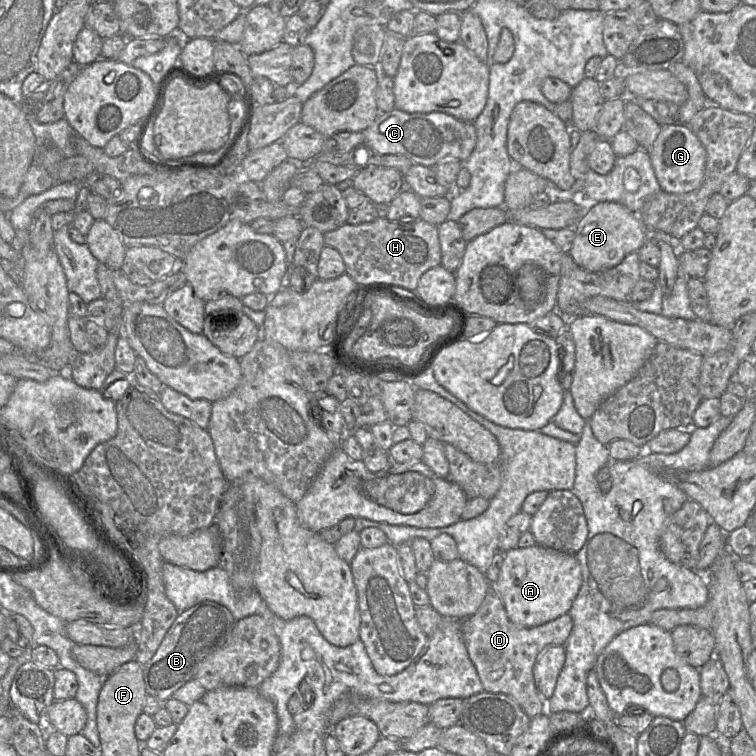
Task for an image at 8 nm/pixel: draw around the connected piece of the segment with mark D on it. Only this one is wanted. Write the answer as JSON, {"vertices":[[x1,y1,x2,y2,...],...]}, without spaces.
{"vertices":[[491,588,478,611,466,619,445,619,430,605,416,607,415,616,428,637,447,620,461,620,458,622,459,629,484,691,512,697,530,718,542,714,547,700,542,698,535,686,533,668,544,650,567,642,573,628,573,621,568,613,539,626,521,627,510,621,499,594]]}

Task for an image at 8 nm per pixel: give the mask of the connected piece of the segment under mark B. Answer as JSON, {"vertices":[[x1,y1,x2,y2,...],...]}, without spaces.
{"vertices":[[203,601,179,612,158,650,144,665,147,694,161,703,171,698,177,689,194,678,200,664,226,643,236,622,227,607,214,601]]}

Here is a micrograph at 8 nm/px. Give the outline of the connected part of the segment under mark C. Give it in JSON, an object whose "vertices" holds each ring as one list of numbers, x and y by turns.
{"vertices":[[398,109,379,113,371,126,363,132,364,143,380,154,403,155,413,164,434,167,441,161,456,159,465,162,475,148,477,141,476,128,473,122,465,122,444,112,407,113]]}

